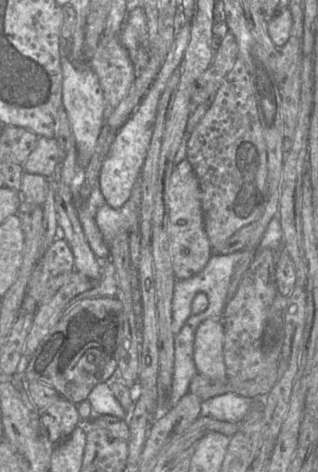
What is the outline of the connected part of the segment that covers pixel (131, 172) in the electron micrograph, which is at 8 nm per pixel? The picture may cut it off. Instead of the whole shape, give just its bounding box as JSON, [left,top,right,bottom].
[99,23,191,208]

